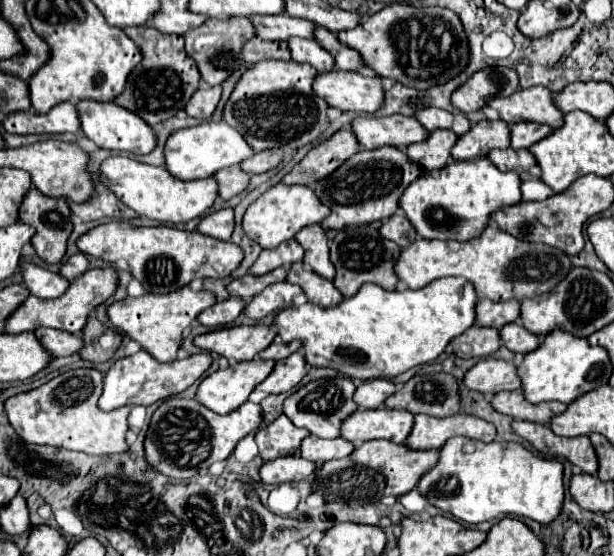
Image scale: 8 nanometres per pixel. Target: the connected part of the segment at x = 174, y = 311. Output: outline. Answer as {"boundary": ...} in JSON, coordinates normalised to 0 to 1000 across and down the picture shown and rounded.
{"boundary":[[[298,516],[272,531],[239,527],[233,534],[207,534],[200,541],[184,545],[174,563],[181,581],[194,595],[207,599],[217,613],[230,617],[230,624],[243,631],[256,649],[275,653],[288,646],[288,628],[295,624],[298,595],[311,585],[311,577],[318,577],[327,559],[347,552],[350,545],[353,538],[344,523],[311,523],[308,516]]]}

